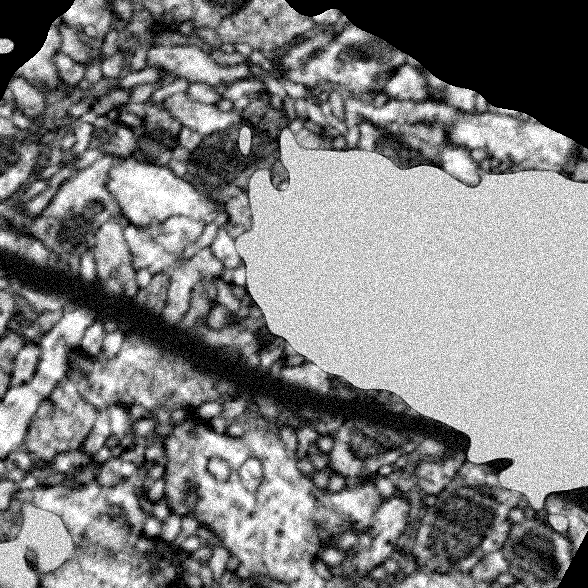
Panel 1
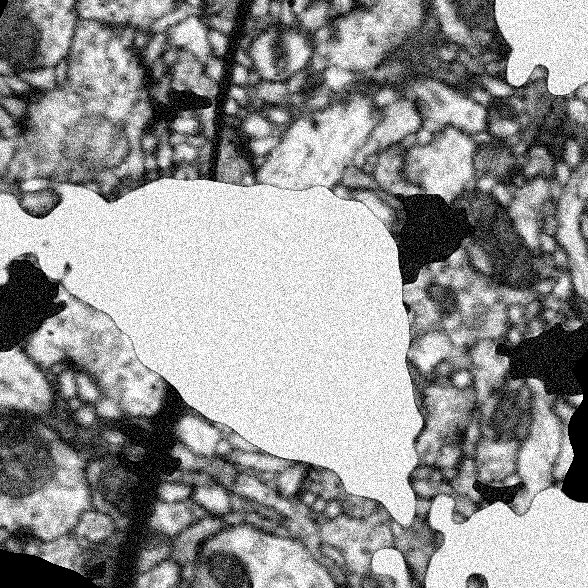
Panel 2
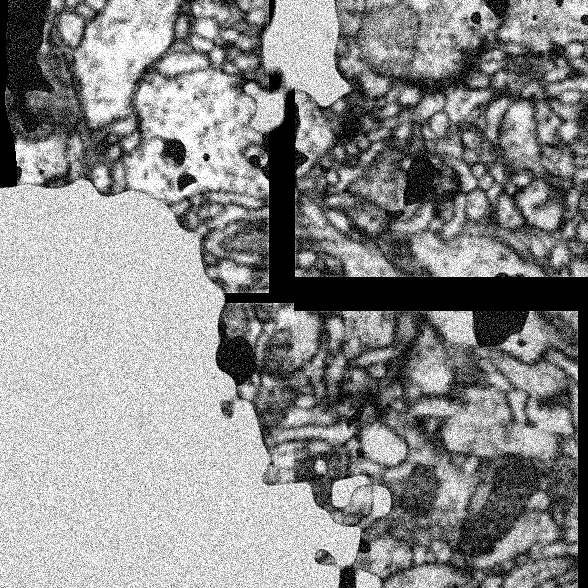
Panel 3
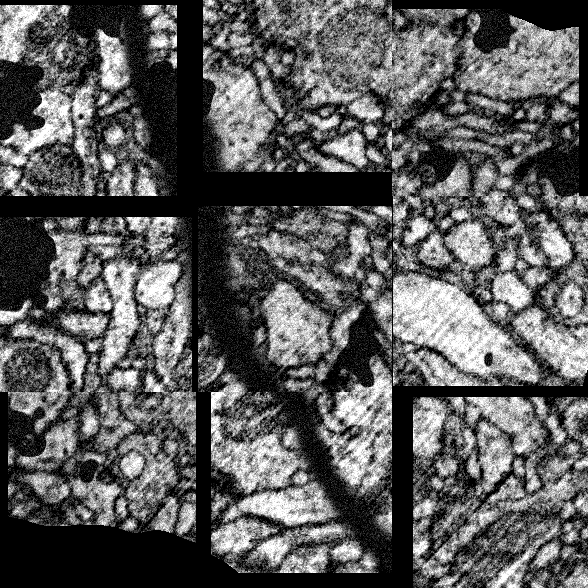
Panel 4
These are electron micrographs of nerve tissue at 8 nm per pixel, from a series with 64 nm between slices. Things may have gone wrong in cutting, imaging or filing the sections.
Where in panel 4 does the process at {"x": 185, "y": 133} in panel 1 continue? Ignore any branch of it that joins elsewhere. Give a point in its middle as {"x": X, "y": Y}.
{"x": 425, "y": 508}

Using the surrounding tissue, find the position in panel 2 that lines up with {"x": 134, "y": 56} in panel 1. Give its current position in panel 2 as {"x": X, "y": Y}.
{"x": 581, "y": 128}

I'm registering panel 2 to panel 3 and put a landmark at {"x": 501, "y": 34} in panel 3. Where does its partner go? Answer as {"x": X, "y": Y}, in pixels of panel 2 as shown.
{"x": 144, "y": 40}

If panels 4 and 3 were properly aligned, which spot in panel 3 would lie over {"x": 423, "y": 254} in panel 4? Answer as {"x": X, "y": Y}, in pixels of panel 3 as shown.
{"x": 485, "y": 223}

